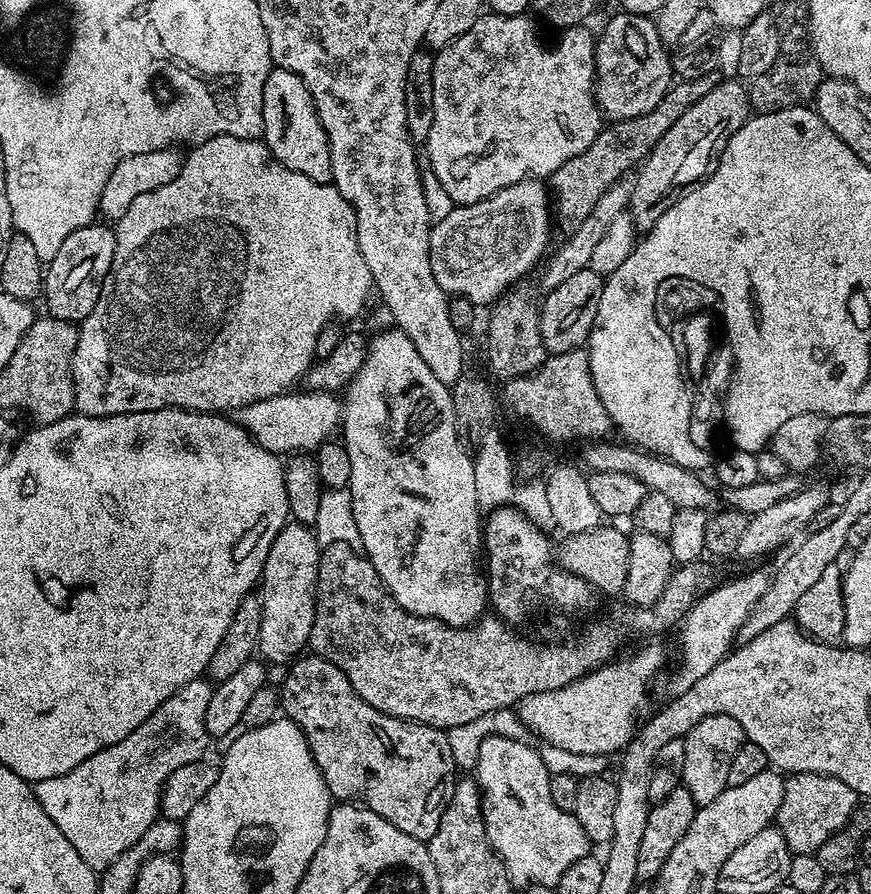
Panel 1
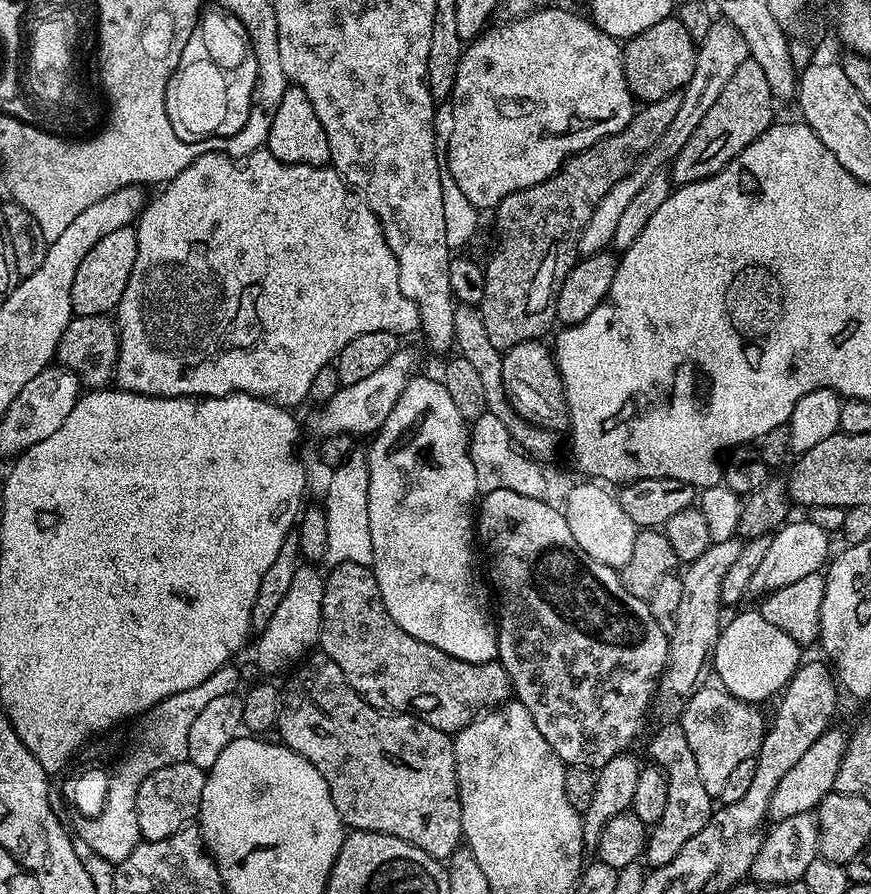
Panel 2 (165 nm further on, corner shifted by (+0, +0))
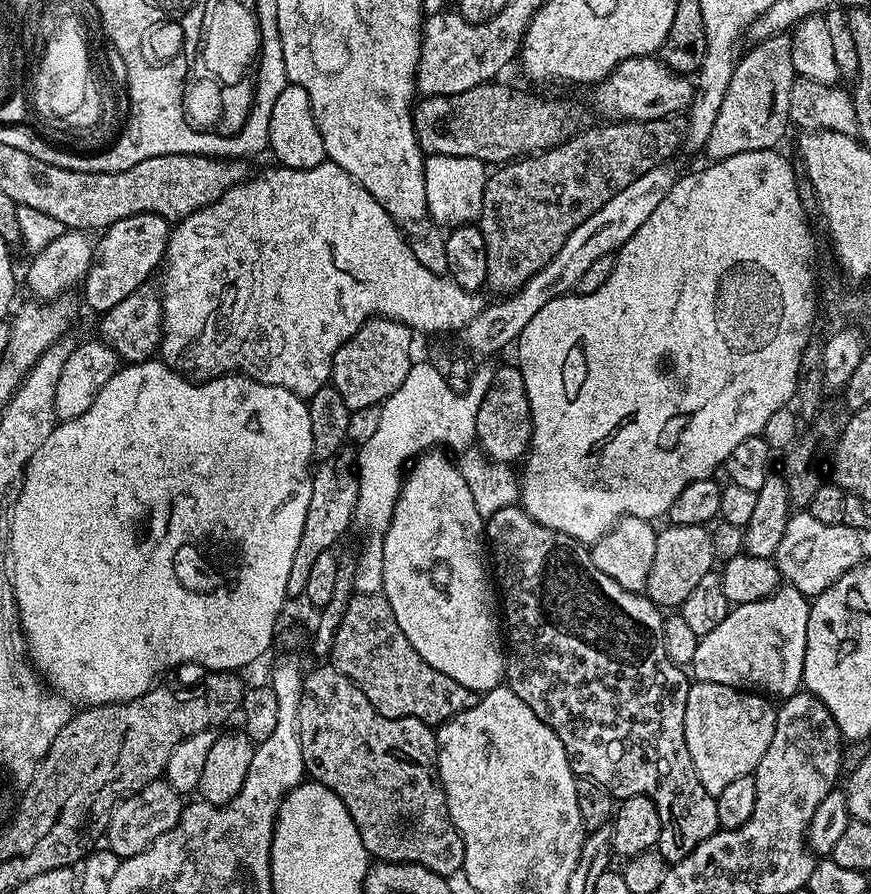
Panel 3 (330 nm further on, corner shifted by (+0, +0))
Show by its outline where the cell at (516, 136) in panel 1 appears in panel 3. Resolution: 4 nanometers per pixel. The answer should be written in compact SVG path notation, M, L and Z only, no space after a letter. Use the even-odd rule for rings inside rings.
M650 55L622 62L606 79L595 85L592 100L604 118L612 122L662 120L675 117L675 112L687 113L693 91L693 81L687 75L673 72L655 55Z

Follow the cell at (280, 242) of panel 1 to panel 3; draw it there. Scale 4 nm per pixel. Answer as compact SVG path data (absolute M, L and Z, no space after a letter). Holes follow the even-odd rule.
M325 162L313 168L275 167L268 168L257 176L256 173L249 175L241 184L235 184L230 190L226 190L222 198L190 214L169 231L162 271L159 273L160 284L158 283L158 295L162 306L158 356L167 368L172 368L180 375L189 378L239 374L270 386L282 386L295 396L309 398L331 381L334 354L349 338L358 334L358 330L367 320L373 318L400 320L416 334L459 333L486 307L483 295L462 290L462 286L455 284L447 275L436 276L422 266L416 257L415 247L404 241L405 233L392 221L390 214L386 214L380 203L357 180L350 178L350 174L342 170L342 166Z

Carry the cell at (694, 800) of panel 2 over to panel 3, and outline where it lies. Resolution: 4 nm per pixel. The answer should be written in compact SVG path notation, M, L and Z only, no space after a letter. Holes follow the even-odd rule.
M519 506L503 508L498 510L493 516L487 517L486 520L486 536L490 541L490 560L494 565L494 580L498 585L498 596L502 601L502 620L506 625L506 684L514 690L514 694L518 694L518 698L522 698L522 702L526 702L526 706L530 706L530 710L534 710L534 714L538 714L538 718L542 718L542 722L546 722L554 730L554 734L558 734L558 738L562 742L562 746L568 755L568 761L572 767L575 776L584 777L587 780L593 780L594 783L604 785L617 801L625 800L631 796L645 796L654 802L654 806L658 810L658 818L660 819L660 843L658 850L662 854L662 858L667 860L669 865L682 862L682 858L686 858L686 854L690 854L702 842L706 842L706 838L710 838L720 828L718 822L718 806L716 805L715 796L702 787L702 782L698 782L698 774L694 770L694 762L690 762L690 750L686 750L686 738L684 737L684 715L686 714L686 698L690 687L690 676L681 665L675 664L666 654L666 646L664 645L664 616L661 609L657 608L647 595L631 592L622 586L618 586L618 582L614 582L614 578L610 578L610 574L602 574L602 570L598 570L598 566L594 566L592 561L592 553L587 547L581 545L580 541L562 534L558 530L550 530L546 526L542 526L537 520L532 520L530 514L526 514L524 509Z

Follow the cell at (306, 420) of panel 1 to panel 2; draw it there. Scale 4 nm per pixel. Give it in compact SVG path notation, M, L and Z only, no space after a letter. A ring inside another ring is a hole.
M404 346L397 347L396 353L390 358L390 362L386 362L386 366L382 366L382 370L370 374L370 378L362 378L362 382L341 386L333 397L319 405L320 409L312 416L312 428L317 432L317 437L347 432L353 438L368 438L379 432L390 416L390 410L394 410L394 402L398 402L402 390L413 375L411 350Z

